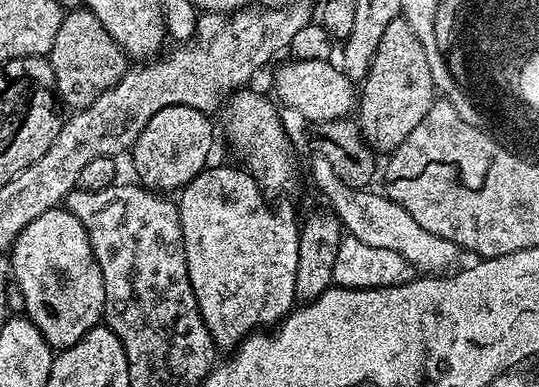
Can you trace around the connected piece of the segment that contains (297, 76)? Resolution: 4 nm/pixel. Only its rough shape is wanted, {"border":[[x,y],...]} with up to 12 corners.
{"border":[[288,59],[276,93],[308,123],[357,108],[357,86],[331,60]]}

